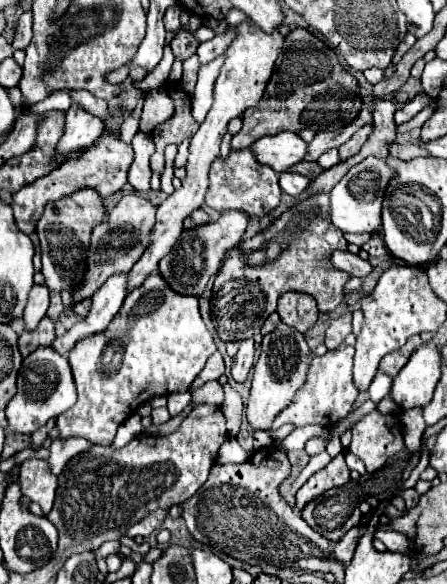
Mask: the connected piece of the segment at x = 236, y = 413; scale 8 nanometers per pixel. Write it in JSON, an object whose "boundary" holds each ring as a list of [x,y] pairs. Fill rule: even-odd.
{"boundary":[[[224,383],[222,413],[224,413],[226,421],[228,421],[230,435],[236,435],[240,431],[240,423],[242,423],[242,417],[244,417],[244,405],[242,405],[240,393],[230,383]]]}

